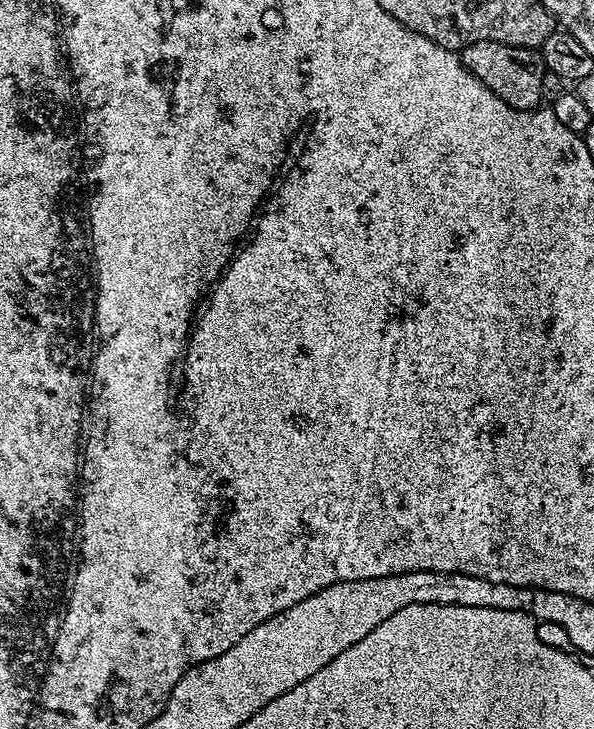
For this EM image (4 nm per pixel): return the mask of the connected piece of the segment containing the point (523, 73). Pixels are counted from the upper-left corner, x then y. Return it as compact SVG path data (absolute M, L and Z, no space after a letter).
M493 40L474 42L470 46L459 49L460 61L470 70L482 86L486 86L502 102L520 112L531 112L542 104L542 74L545 72L544 57L539 51L531 48L519 48L513 44L503 44Z

